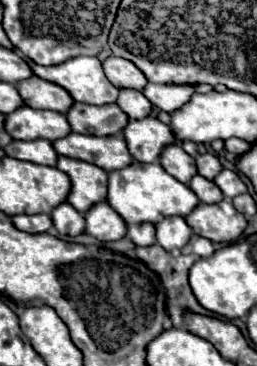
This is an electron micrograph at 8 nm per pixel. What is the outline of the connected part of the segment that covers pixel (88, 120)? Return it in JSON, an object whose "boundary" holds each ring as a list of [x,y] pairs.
{"boundary":[[[74,102],[66,112],[66,120],[72,132],[94,134],[94,136],[118,134],[128,124],[128,116],[118,108],[118,104],[90,106]]]}

